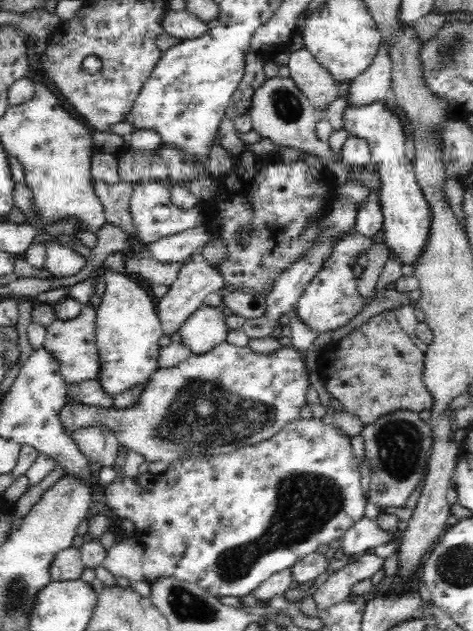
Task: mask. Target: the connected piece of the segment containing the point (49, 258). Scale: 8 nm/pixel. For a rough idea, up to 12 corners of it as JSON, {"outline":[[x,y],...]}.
{"outline":[[54,240],[46,242],[41,270],[55,280],[73,276],[83,256]]}

